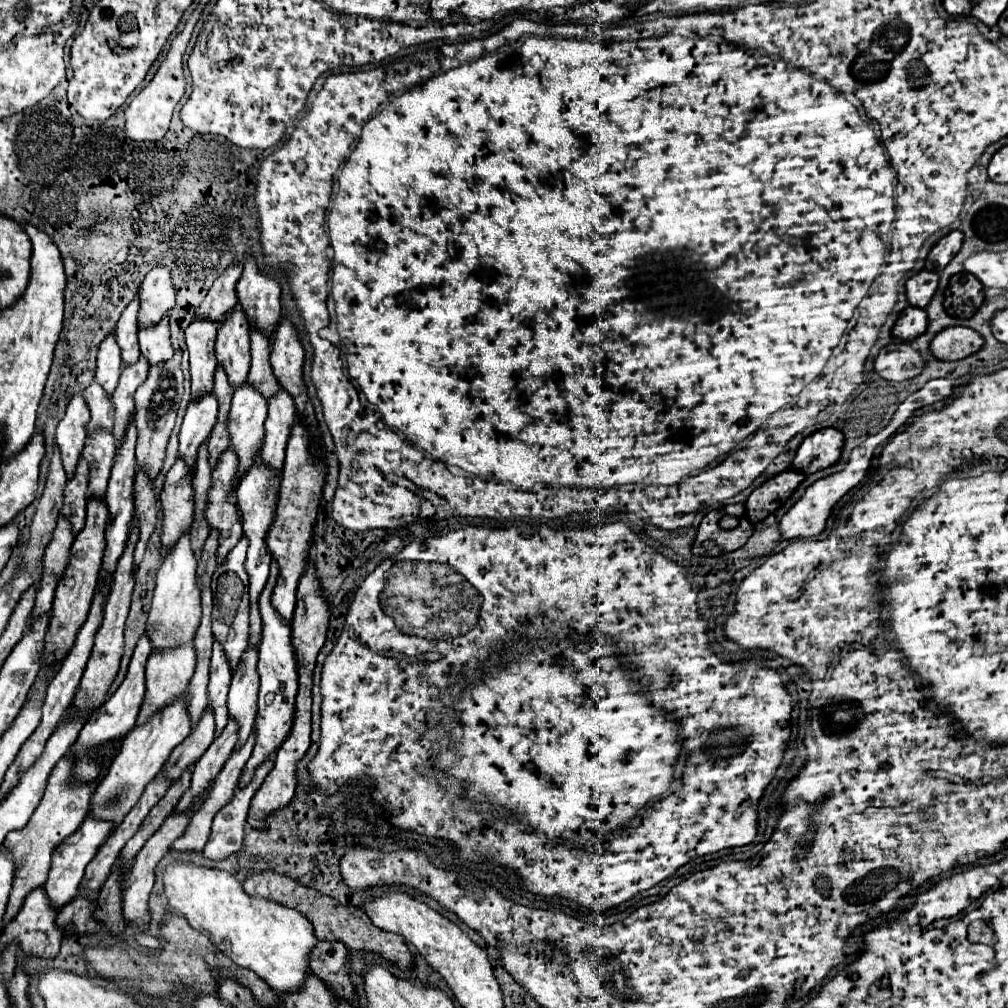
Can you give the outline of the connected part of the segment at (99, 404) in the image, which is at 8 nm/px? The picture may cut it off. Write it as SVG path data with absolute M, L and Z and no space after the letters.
M92 383L86 391L84 391L84 397L86 397L86 405L90 409L90 423L86 425L86 433L90 435L90 431L96 431L96 429L106 429L110 431L114 421L114 407L112 407L112 401L106 399L104 395L104 389L98 385L98 383Z

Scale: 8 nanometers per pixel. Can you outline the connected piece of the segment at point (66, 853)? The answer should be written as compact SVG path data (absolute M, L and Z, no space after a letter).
M90 817L90 819L84 819L82 827L74 835L70 835L70 839L66 839L66 843L58 845L58 851L54 851L54 863L50 865L48 881L44 883L46 895L50 895L50 899L54 899L54 903L58 903L58 909L68 905L78 895L78 885L84 877L84 869L92 861L92 857L96 855L98 847L106 841L110 831L112 831L110 823Z

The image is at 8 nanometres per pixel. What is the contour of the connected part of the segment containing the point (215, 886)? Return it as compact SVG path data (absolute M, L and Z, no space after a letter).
M176 863L164 871L164 893L168 905L186 917L192 929L204 933L218 951L254 971L274 991L296 993L304 987L310 973L308 961L318 943L304 915L270 899L248 897L234 875L192 863Z

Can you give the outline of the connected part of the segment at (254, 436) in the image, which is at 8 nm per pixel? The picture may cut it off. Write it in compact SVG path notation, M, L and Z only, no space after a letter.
M244 383L234 391L228 415L228 431L230 431L230 449L238 455L238 471L234 477L236 487L238 479L246 475L246 467L254 463L254 455L258 455L262 447L266 413L268 403L254 387Z

